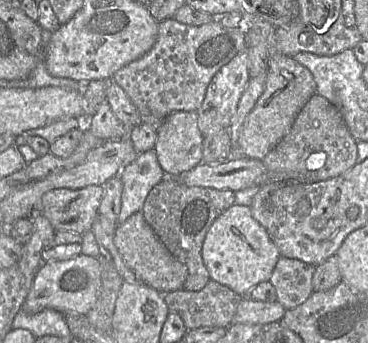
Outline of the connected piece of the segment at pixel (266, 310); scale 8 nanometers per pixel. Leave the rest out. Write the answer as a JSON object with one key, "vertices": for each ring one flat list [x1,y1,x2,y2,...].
{"vertices":[[244,297,237,308,233,323,266,327,272,323,279,322,286,311,277,300,266,302]]}

